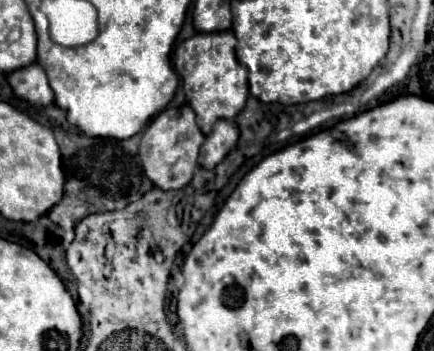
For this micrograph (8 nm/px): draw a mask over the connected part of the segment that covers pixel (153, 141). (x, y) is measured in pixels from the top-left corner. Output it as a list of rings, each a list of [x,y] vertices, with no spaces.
[[[184,104],[180,108],[162,110],[144,130],[140,142],[140,160],[146,176],[162,190],[180,190],[192,180],[198,152],[204,142],[204,134],[196,124],[194,110]]]

